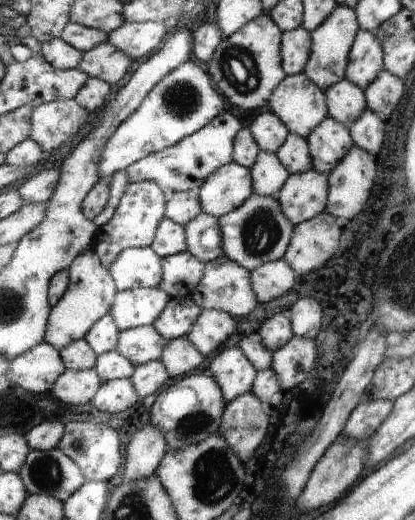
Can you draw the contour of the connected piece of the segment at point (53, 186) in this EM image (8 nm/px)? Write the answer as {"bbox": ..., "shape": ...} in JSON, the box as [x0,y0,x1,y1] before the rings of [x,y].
{"bbox":[19,164,61,204],"shape":[[[57,164],[52,169],[41,169],[35,176],[31,175],[19,190],[28,204],[48,203],[54,197],[60,180],[61,165]]]}

